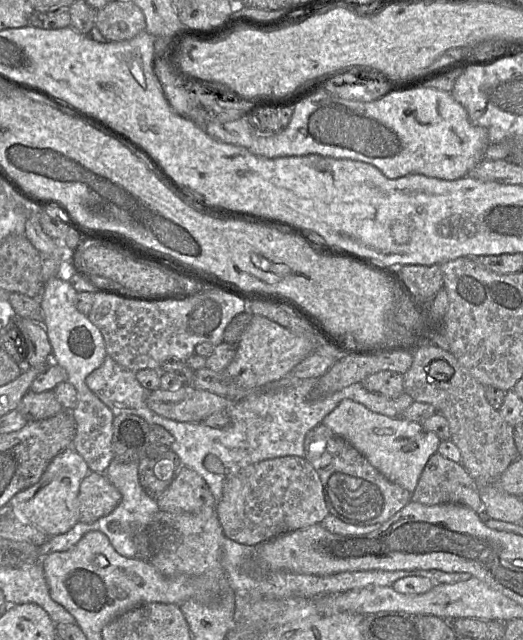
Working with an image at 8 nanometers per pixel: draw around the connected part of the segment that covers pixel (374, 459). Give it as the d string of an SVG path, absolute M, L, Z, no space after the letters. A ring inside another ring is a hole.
M350 399L342 400L324 419L323 424L345 439L382 475L413 493L429 458L438 452L442 441L420 423L402 417L387 417L370 411Z

